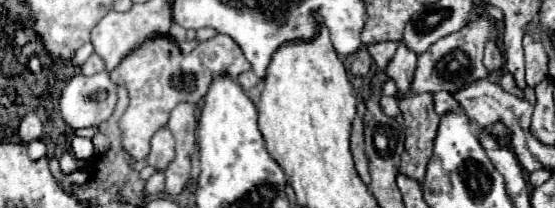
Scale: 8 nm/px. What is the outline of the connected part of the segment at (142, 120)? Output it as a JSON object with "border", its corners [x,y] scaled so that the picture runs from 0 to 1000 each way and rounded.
{"border":[[[387,168],[384,188],[359,207],[341,264],[330,264],[308,178],[276,178],[258,226],[229,264],[211,332],[200,341],[200,380],[232,438],[232,514],[218,563],[214,601],[222,630],[222,707],[243,755],[258,764],[268,736],[272,649],[301,601],[308,524],[323,486],[355,495],[377,428],[380,389],[395,361],[427,370],[449,341],[452,313],[438,274],[434,332],[434,236],[409,168]]]}

